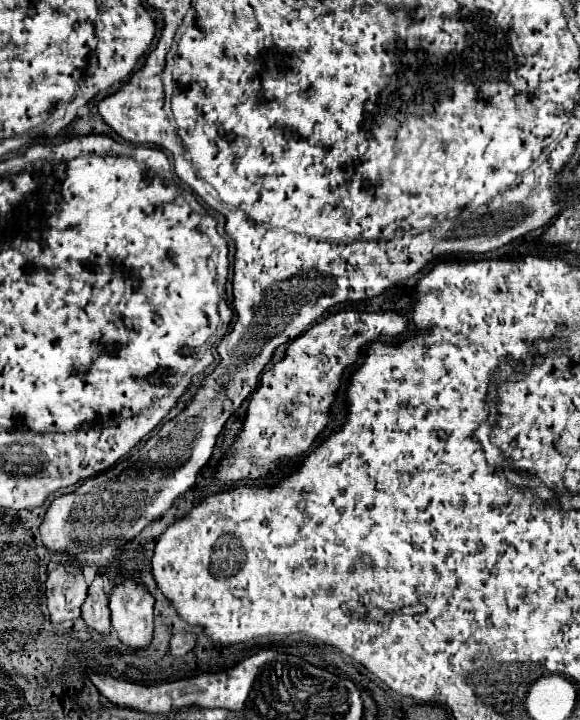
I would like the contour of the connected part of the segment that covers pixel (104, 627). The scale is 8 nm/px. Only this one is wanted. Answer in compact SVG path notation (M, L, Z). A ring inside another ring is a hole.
M95 577L87 589L87 599L81 607L81 617L85 623L99 633L109 633L111 619L109 619L109 607L107 607L107 593L105 583L101 577Z

